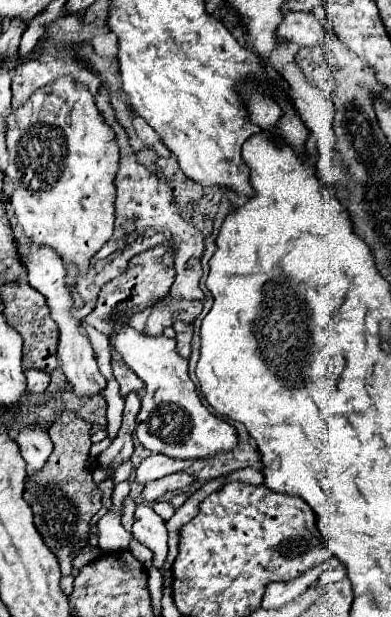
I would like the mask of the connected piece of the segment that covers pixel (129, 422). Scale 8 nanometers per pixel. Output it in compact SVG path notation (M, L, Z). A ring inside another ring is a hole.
M130 393L126 397L126 407L124 407L124 419L122 427L112 441L112 445L100 453L98 457L98 467L106 473L108 479L114 477L114 471L124 463L130 461L134 453L134 443L132 443L132 433L136 429L136 415L140 411L140 397L136 393Z

